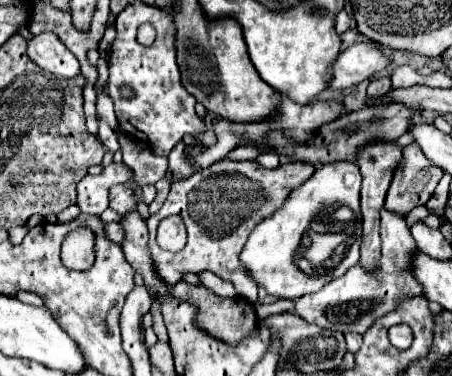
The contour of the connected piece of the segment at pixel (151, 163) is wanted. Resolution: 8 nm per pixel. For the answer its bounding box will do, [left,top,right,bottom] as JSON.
[118,134,168,186]

